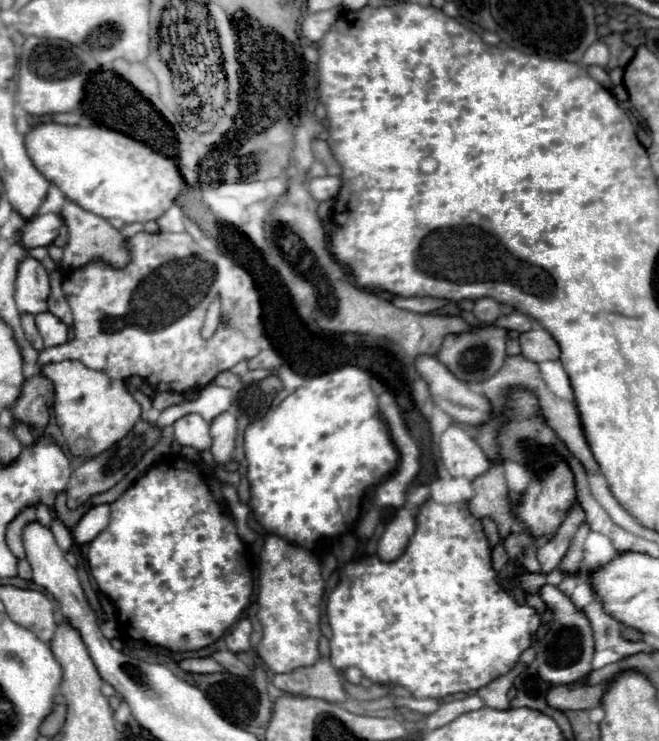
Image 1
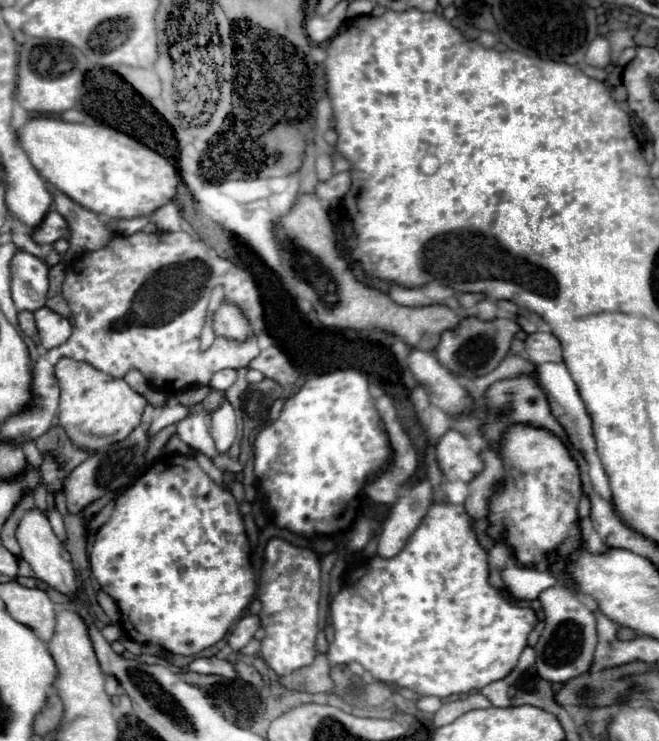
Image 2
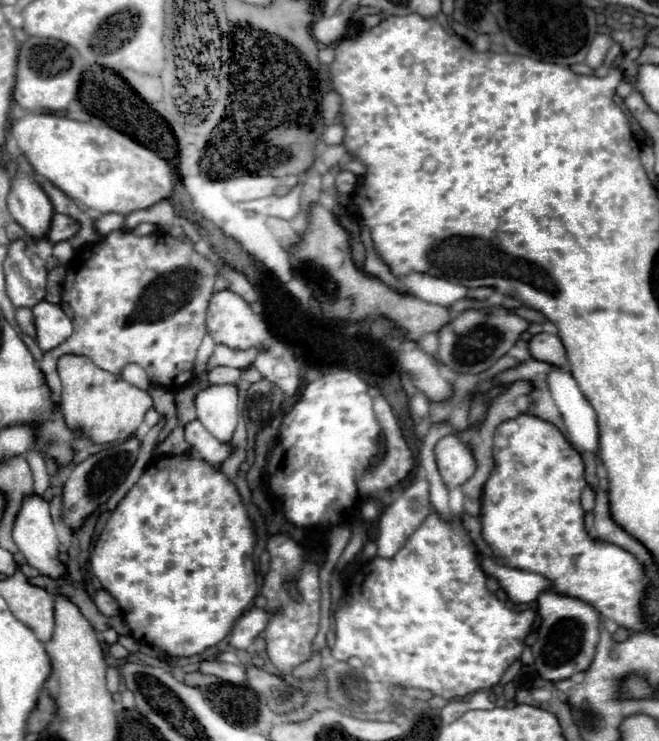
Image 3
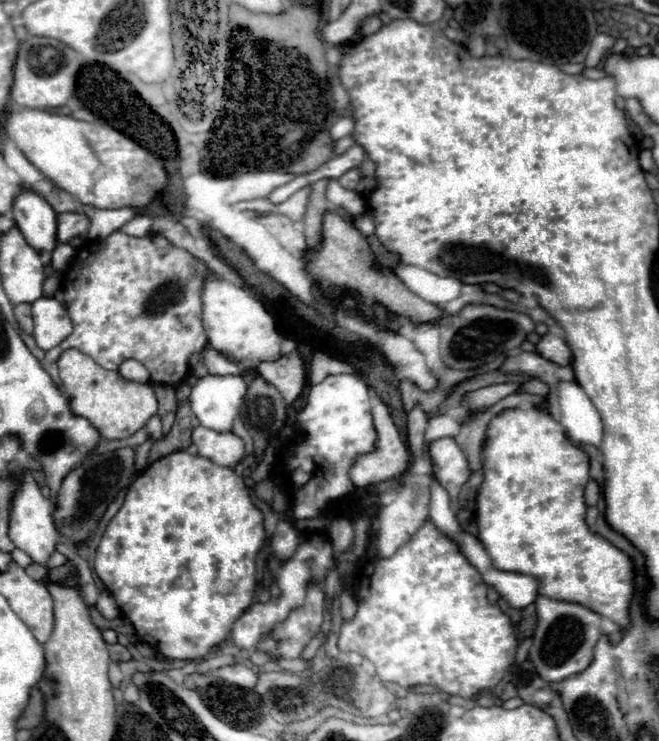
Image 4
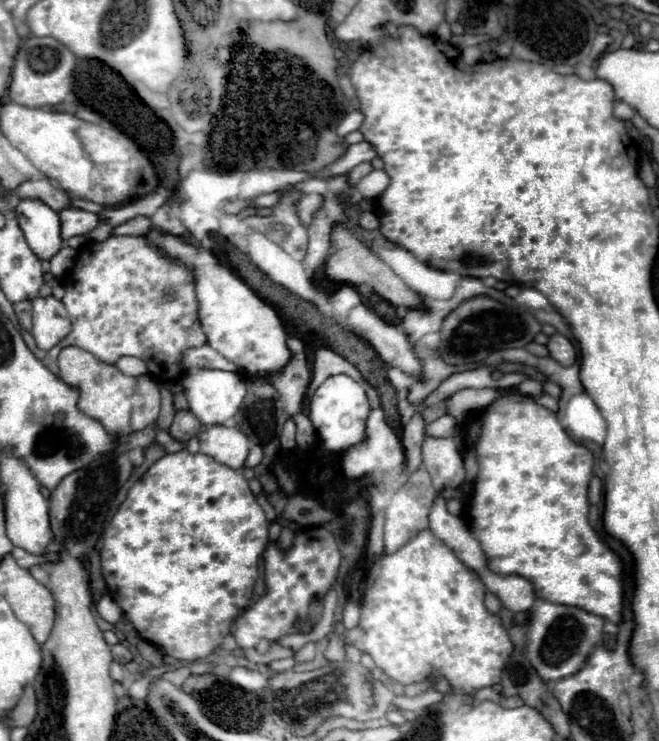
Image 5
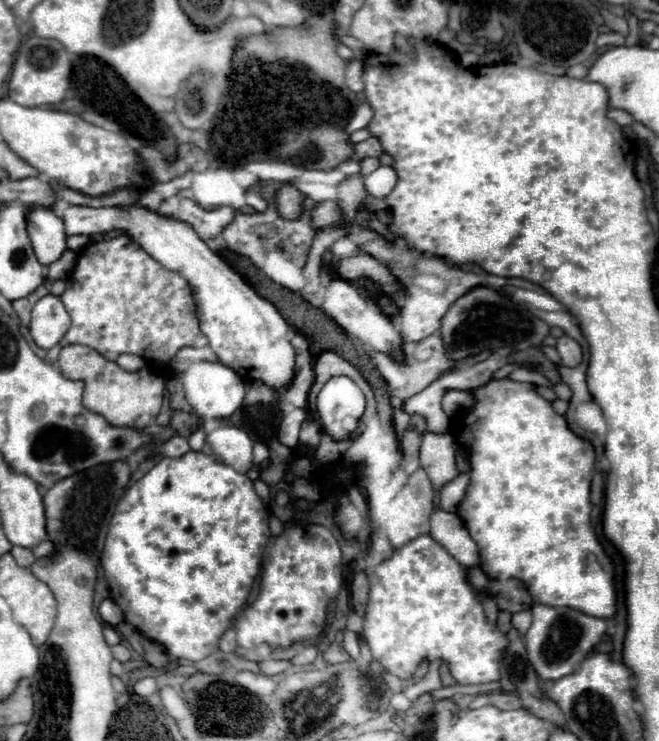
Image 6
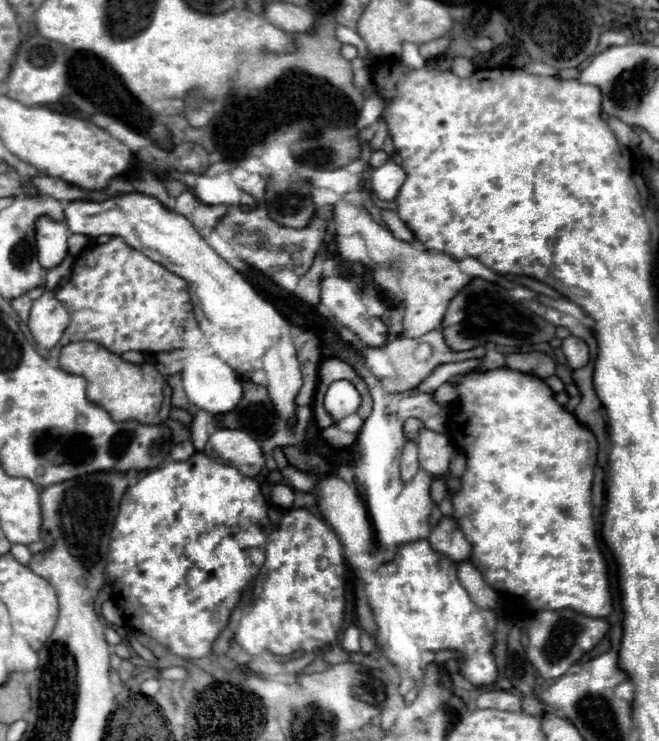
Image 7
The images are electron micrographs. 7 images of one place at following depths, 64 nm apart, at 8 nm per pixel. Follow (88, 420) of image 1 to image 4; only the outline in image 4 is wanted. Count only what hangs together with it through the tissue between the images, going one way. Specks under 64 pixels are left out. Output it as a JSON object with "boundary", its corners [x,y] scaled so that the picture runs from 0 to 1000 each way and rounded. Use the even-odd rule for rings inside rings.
{"boundary":[[[97,472],[88,483],[91,513],[97,529],[106,534],[106,551],[115,561],[127,561],[149,578],[155,591],[185,594],[222,575],[222,570],[240,556],[240,540],[228,518],[188,513],[176,499],[161,499],[146,491],[134,478],[121,472]]]}

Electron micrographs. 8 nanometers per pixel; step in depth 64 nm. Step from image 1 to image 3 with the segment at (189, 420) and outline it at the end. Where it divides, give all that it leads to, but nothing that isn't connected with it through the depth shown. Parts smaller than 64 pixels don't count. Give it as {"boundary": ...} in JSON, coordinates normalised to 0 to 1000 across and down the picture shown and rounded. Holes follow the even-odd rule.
{"boundary":[[[300,567],[282,575],[282,594],[291,605],[300,607],[310,621],[325,629],[337,629],[355,610],[355,602],[349,596],[334,596],[331,591],[325,591]]]}

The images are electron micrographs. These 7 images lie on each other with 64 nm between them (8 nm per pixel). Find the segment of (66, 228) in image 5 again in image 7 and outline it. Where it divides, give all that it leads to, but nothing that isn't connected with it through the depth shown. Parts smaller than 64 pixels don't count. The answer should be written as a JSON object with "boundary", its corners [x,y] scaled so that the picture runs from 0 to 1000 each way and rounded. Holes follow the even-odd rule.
{"boundary":[[[197,259],[176,262],[158,273],[109,270],[97,291],[106,313],[140,321],[155,316],[179,318],[197,335],[219,340],[234,354],[279,375],[288,383],[285,391],[297,432],[316,453],[322,472],[370,513],[404,521],[419,556],[434,572],[443,575],[449,570],[449,534],[458,524],[458,502],[440,453],[440,435],[367,370],[334,348],[276,289],[252,281],[234,265]]]}

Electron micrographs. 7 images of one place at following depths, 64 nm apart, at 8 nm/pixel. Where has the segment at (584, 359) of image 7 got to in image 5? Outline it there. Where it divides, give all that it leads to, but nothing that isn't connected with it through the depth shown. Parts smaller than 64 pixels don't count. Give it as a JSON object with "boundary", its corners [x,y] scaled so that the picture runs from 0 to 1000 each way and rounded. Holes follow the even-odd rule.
{"boundary":[[[841,451],[835,456],[832,472],[835,472],[835,480],[841,486],[847,486],[850,491],[856,491],[856,494],[868,494],[874,489],[874,483],[877,483],[871,464],[859,453],[853,453],[853,451]]]}

